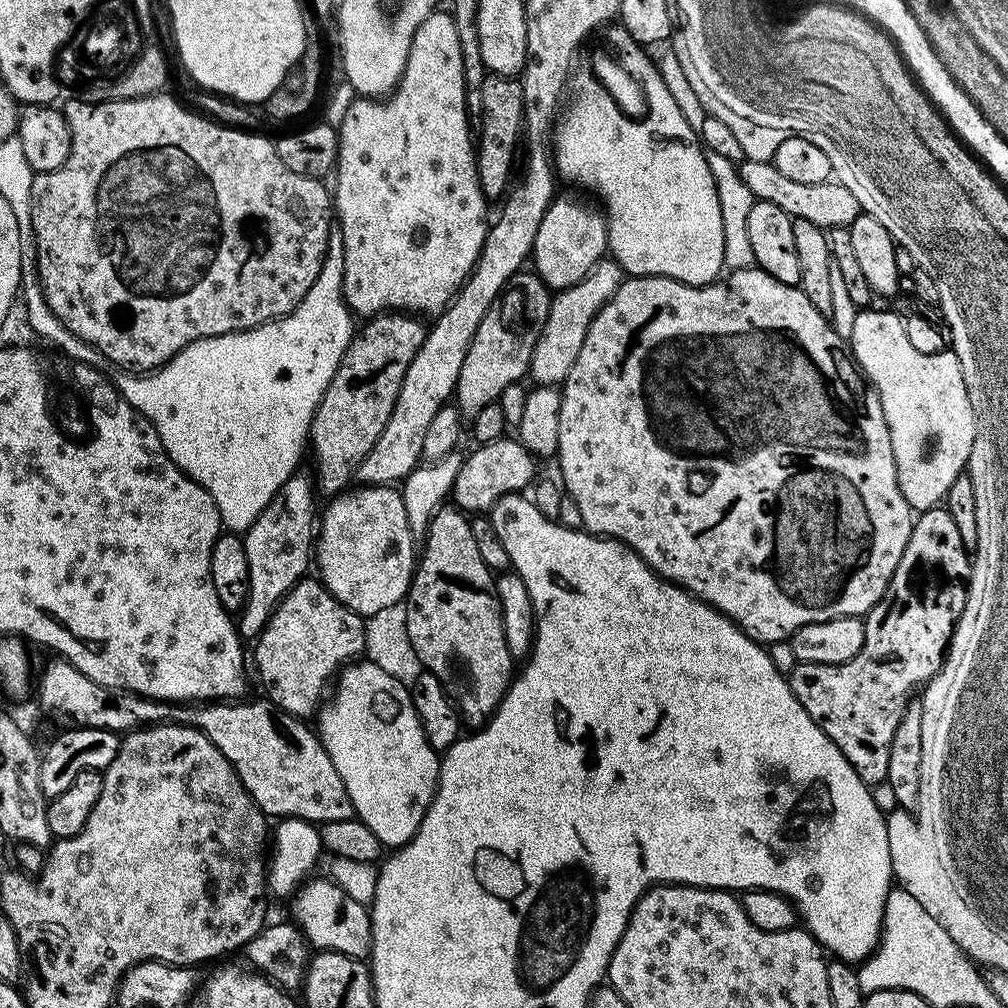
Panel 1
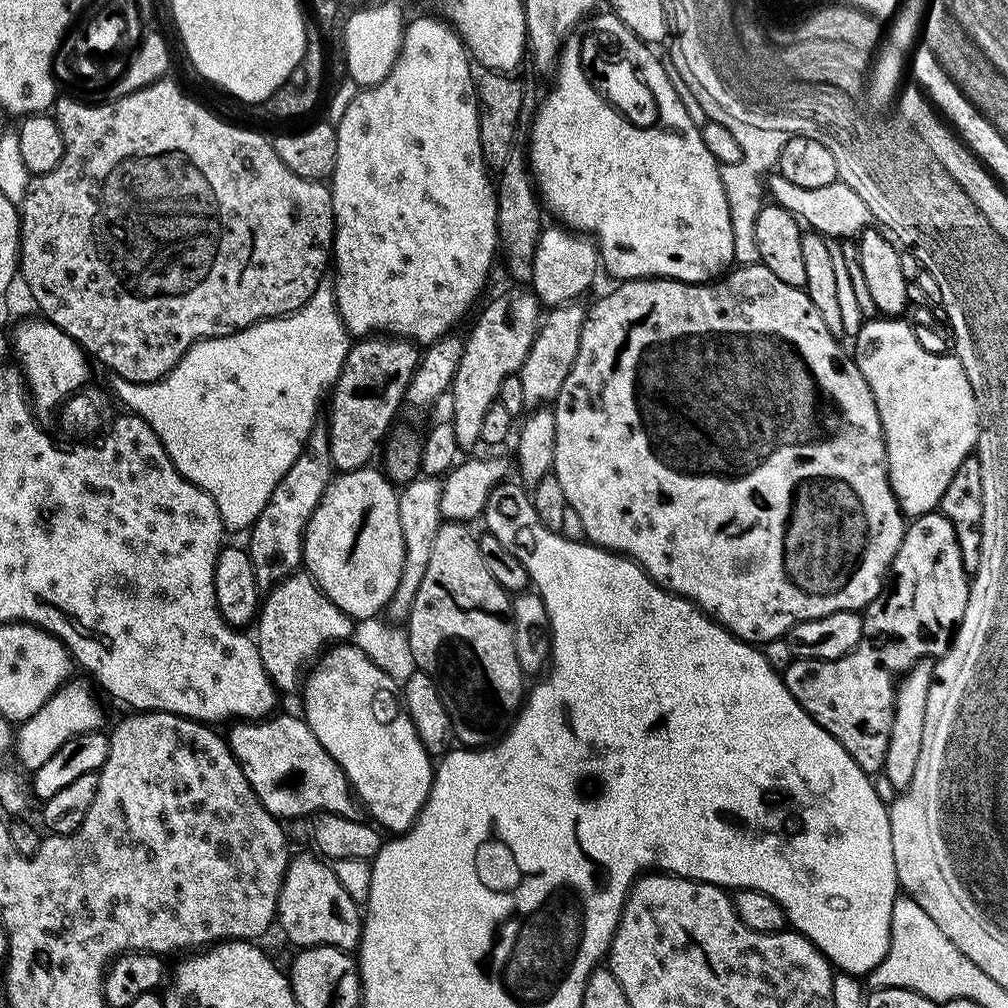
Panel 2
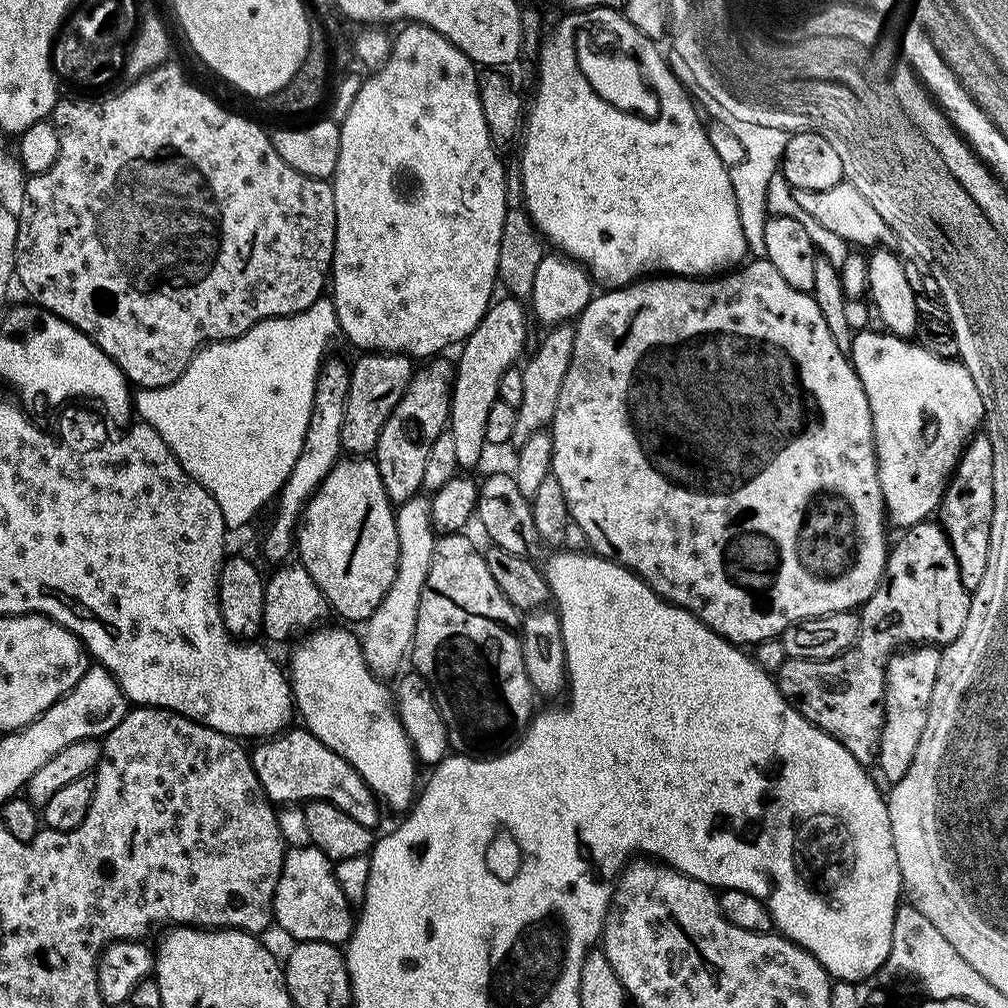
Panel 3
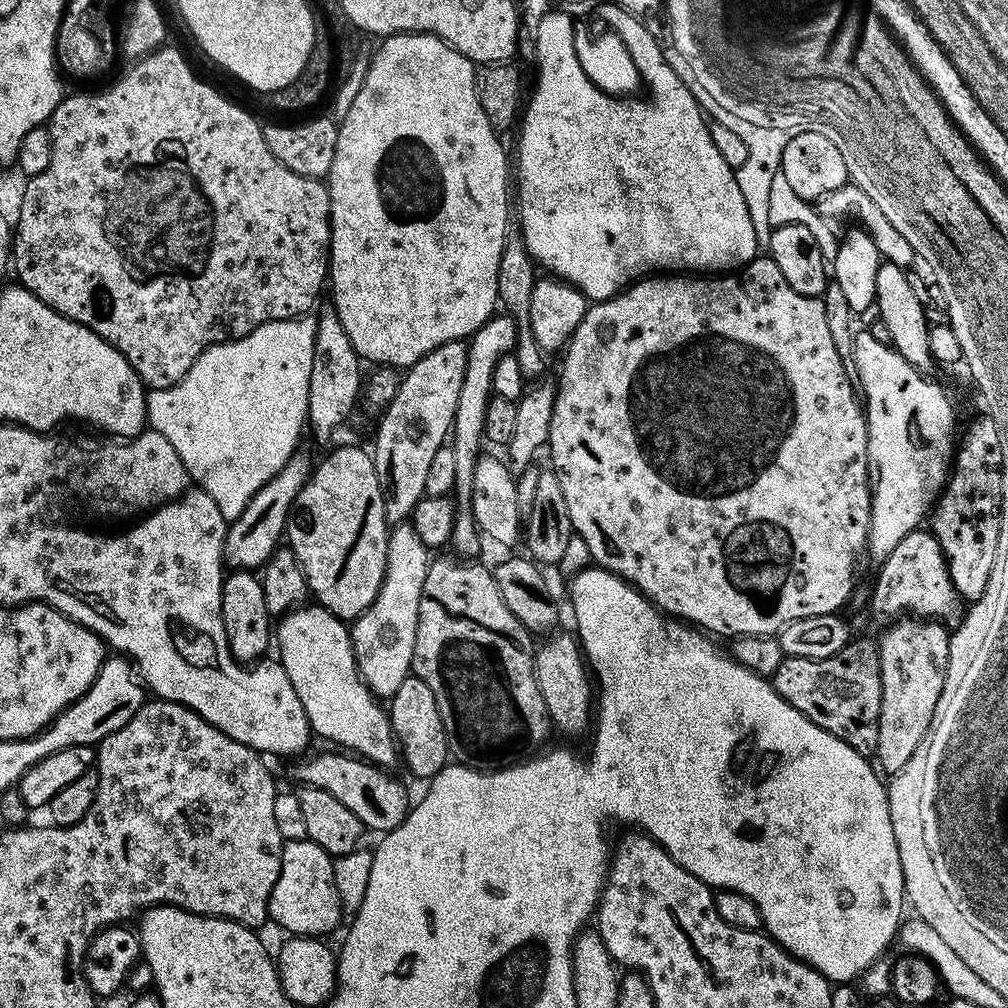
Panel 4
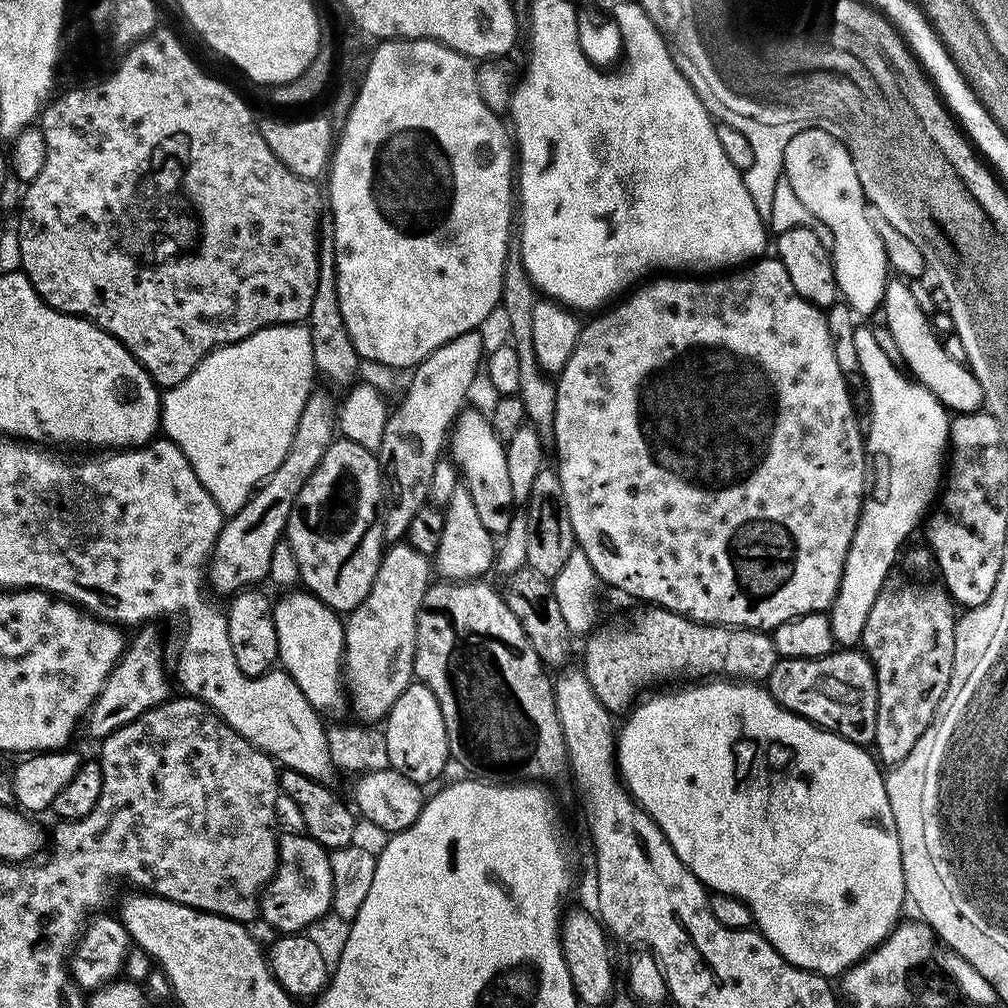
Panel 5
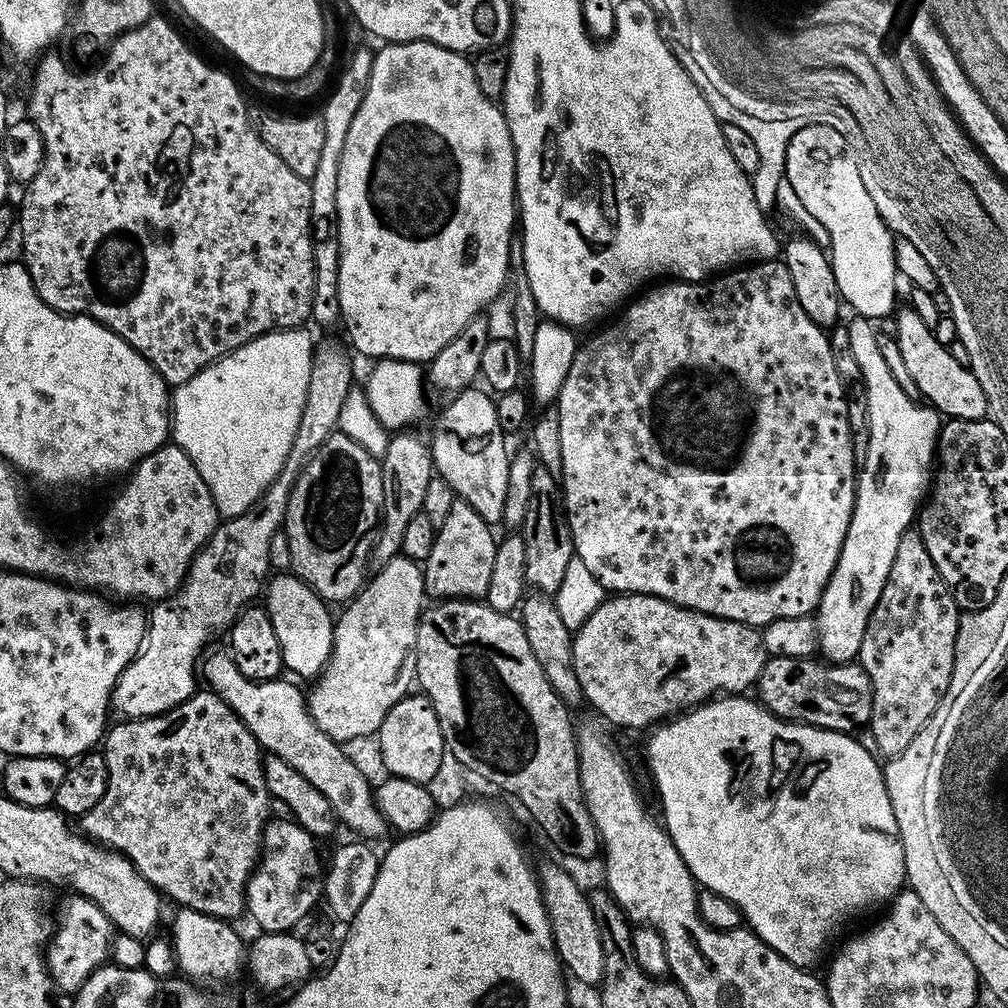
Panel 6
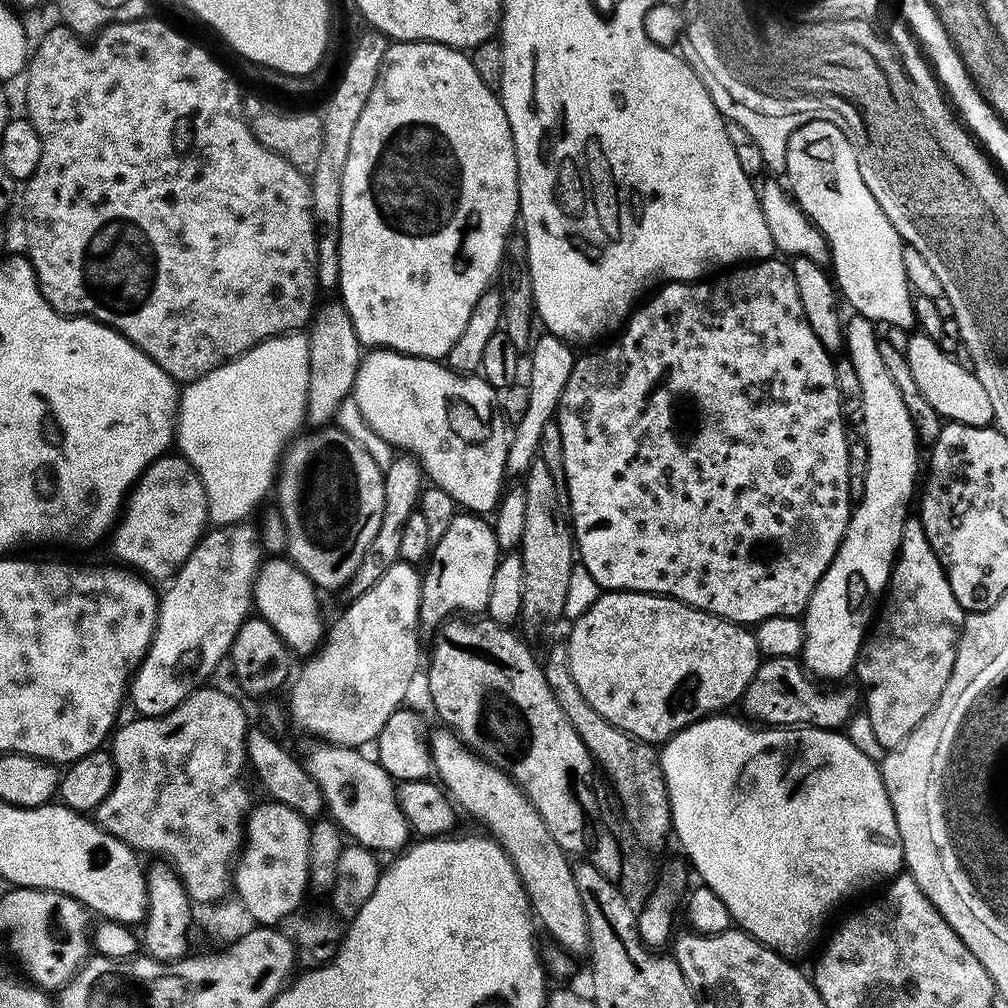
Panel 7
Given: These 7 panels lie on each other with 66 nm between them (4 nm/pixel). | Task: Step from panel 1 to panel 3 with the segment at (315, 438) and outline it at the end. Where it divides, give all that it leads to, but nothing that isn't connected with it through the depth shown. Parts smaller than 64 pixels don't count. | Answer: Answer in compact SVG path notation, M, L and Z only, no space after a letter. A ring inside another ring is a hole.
M364 354L350 368L350 384L346 398L346 414L342 422L342 449L348 454L372 454L380 437L382 426L408 391L414 364L404 354Z

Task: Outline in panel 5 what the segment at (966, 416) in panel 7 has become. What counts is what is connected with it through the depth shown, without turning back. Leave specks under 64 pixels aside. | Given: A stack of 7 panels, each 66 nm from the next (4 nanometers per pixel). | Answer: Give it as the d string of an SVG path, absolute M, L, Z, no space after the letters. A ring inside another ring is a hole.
M904 278L889 279L884 288L884 302L882 305L882 324L890 328L894 334L895 345L903 367L910 373L912 379L918 381L930 394L934 394L949 413L981 411L983 400L982 386L967 363L959 364L950 353L944 349L942 341L936 337L932 329L929 313L918 307L914 299L911 283Z

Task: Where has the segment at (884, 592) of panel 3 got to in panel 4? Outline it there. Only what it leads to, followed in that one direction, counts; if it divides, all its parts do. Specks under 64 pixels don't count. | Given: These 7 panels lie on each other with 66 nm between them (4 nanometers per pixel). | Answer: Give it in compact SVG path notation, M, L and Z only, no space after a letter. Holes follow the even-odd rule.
M928 530L906 534L898 546L879 565L876 585L872 588L872 616L892 622L905 614L916 618L935 618L945 625L956 626L965 617L966 608L954 590L942 546ZM853 639L838 654L821 660L784 656L770 683L790 706L794 706L808 720L813 720L822 730L846 742L855 752L875 753L880 725L880 654L875 643Z

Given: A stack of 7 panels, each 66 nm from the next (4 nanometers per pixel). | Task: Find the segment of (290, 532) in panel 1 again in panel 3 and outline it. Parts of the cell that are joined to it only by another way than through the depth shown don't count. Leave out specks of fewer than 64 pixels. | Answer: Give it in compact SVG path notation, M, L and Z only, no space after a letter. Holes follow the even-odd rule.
M329 355L320 366L320 373L316 376L314 402L310 410L310 422L306 426L306 438L302 442L302 450L275 497L276 513L268 524L268 533L264 536L264 552L270 559L280 562L285 559L288 551L293 551L294 537L298 532L298 525L304 515L304 507L318 490L318 486L330 474L330 470L342 458L342 422L346 414L346 398L350 384L349 361L339 360Z

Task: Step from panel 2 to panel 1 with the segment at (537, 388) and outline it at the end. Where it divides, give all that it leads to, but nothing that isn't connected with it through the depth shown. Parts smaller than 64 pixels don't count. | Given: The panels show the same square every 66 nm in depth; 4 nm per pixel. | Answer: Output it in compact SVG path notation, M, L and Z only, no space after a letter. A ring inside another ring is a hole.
M605 258L600 260L582 282L569 288L559 289L550 302L550 310L546 314L546 322L538 334L538 342L534 346L534 354L530 358L528 376L536 386L560 386L574 367L574 361L582 350L582 342L586 342L586 330L590 330L590 322L610 302L610 298L618 290L620 283L626 279L626 273L618 261Z

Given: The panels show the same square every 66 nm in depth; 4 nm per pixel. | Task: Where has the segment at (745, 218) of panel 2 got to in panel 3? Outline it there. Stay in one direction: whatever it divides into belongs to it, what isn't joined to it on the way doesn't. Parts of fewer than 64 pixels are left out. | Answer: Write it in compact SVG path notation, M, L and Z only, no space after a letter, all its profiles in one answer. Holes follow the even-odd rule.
M682 70L679 73L679 78L680 83L683 84L684 89L687 90L693 101L705 113L708 111L715 123L726 126L732 133L738 134L738 139L744 143L742 162L736 168L731 169L734 198L738 202L738 214L742 218L742 230L746 234L748 251L753 257L763 257L764 224L769 217L766 192L770 178L773 178L776 171L778 171L778 165L781 163L783 152L786 150L784 130L783 132L774 132L772 128L756 128L756 124L736 124L736 120L732 120L732 116L728 116L728 112L724 112L724 108L720 108L720 103L701 84L696 84L696 80L692 80L692 71Z

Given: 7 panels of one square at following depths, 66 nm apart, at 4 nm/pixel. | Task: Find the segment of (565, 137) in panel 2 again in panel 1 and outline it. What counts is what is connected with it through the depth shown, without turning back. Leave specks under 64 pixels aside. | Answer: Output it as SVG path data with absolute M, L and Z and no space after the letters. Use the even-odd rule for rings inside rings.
M612 27L607 29L609 38L616 44L625 40L622 52L632 56L632 61L623 62L624 65L632 68L632 72L644 80L644 88L648 88L648 100L652 100L652 116L648 116L648 124L628 124L628 120L616 112L614 98L603 84L591 82L592 84L578 85L576 97L569 104L567 101L554 128L556 175L561 181L581 184L600 195L599 203L608 221L608 252L629 277L669 276L672 280L681 280L683 284L697 286L713 283L726 268L724 211L720 205L717 173L714 168L712 172L708 165L709 157L704 145L700 143L697 129L680 109L675 94L668 89L667 82L652 65L651 58L644 53L647 51L638 46L635 40L626 39L623 27Z

